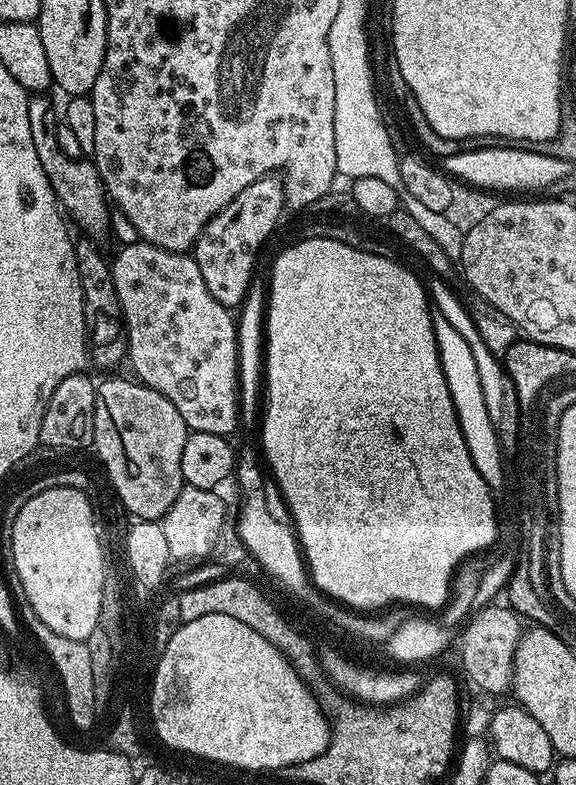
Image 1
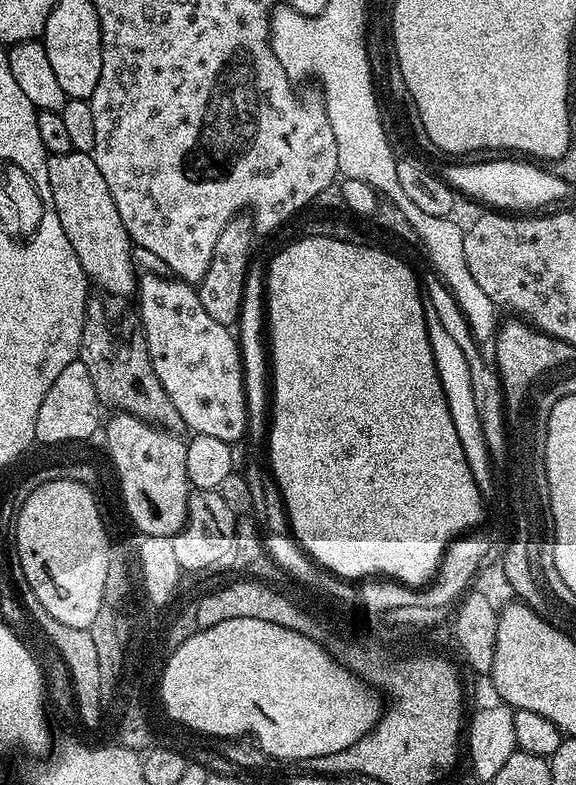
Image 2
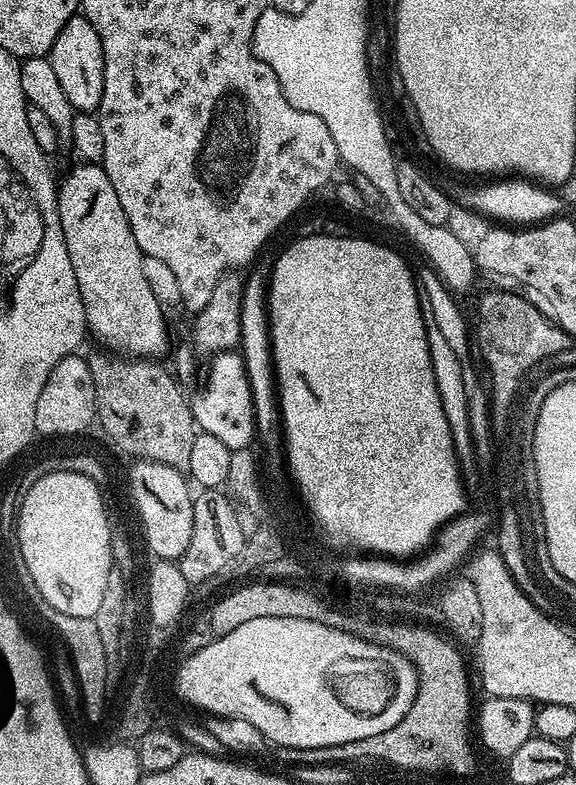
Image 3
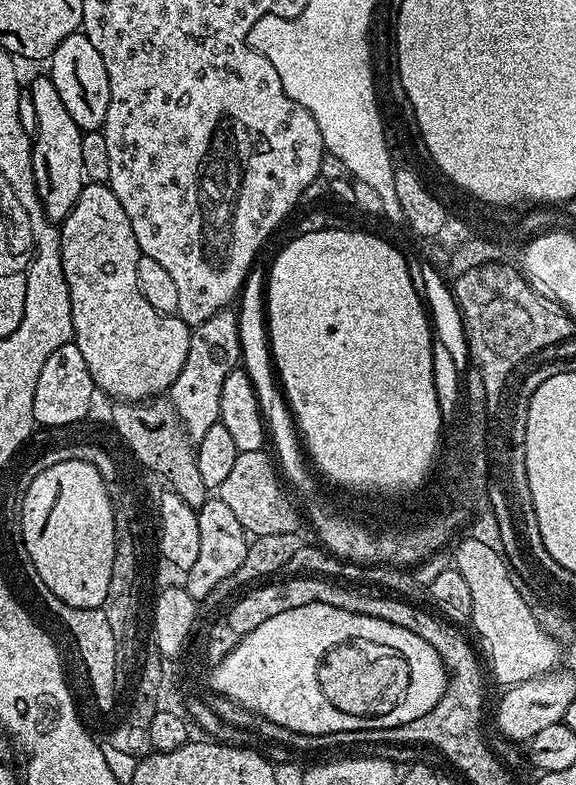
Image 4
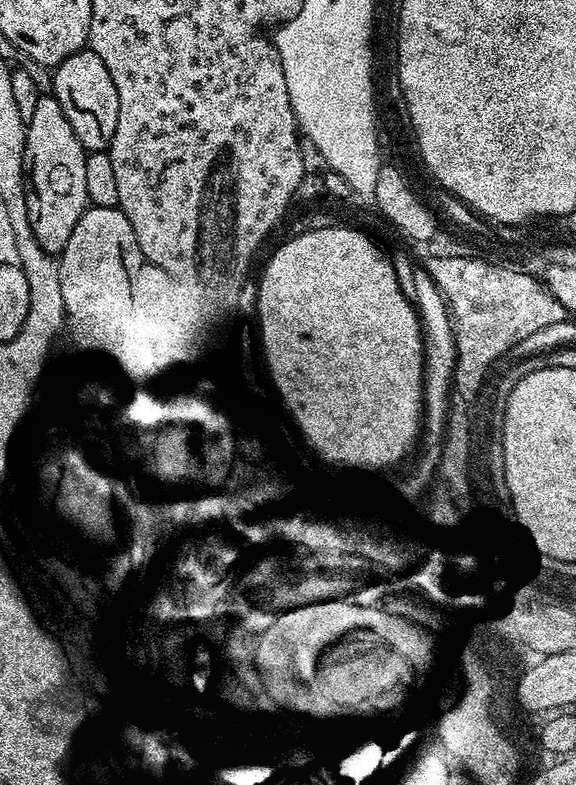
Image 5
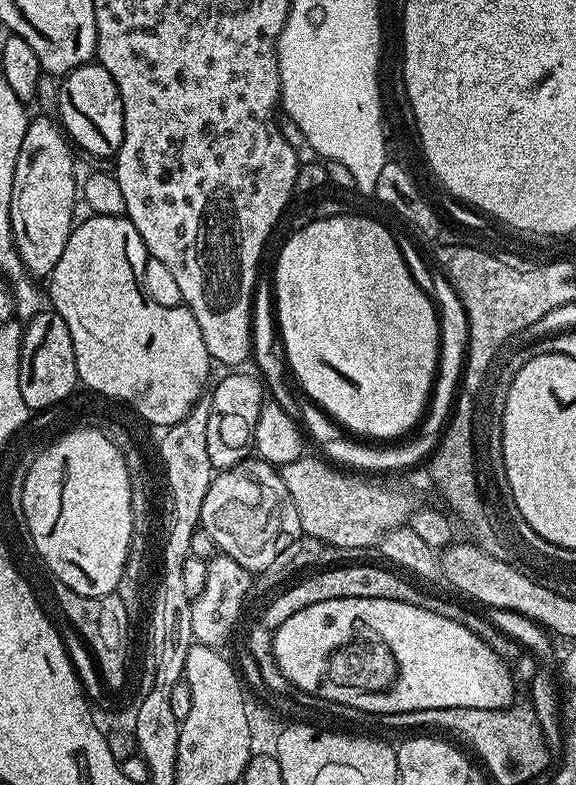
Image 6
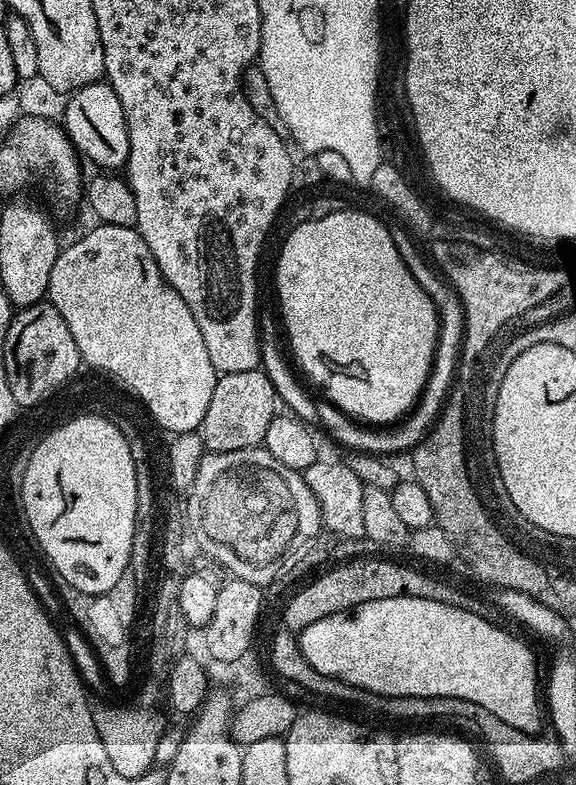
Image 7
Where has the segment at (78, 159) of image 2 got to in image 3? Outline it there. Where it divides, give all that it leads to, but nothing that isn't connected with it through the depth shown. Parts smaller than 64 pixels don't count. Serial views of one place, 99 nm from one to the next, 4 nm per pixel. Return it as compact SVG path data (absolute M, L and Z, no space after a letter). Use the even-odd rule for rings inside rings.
M80 162L77 168L72 168L65 174L64 180L59 181L56 194L56 205L60 215L60 225L62 234L66 238L66 250L70 254L70 266L74 266L74 278L78 278L78 294L82 294L82 306L86 310L86 322L88 323L88 332L96 335L101 340L101 345L115 350L117 353L126 357L149 357L160 358L168 348L168 324L164 321L164 308L160 305L160 300L156 297L156 292L152 289L152 284L148 281L148 272L144 269L146 257L141 252L138 242L134 242L134 234L130 230L130 222L126 218L126 210L122 210L122 202L118 202L118 194L114 194L114 186L106 174L106 170L96 162Z

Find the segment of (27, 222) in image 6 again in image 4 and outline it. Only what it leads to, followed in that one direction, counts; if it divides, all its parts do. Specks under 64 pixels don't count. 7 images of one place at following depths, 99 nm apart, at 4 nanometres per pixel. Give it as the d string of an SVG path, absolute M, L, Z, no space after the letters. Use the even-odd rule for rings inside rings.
M44 74L30 85L34 114L38 117L38 126L32 141L32 169L36 182L36 193L44 208L44 215L53 222L63 222L74 210L82 194L86 177L82 166L82 138L78 122L70 118L58 89L54 87L51 75Z

